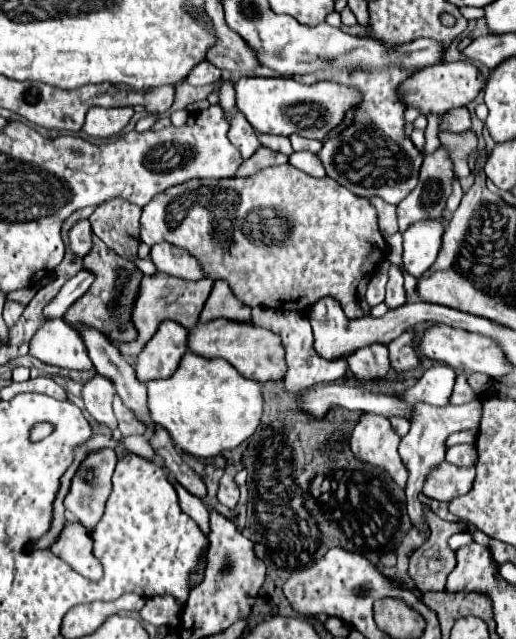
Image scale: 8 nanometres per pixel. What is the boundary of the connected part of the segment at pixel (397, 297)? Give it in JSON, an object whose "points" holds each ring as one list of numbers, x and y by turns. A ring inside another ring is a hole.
{"points":[[389,265,389,281,387,281,387,293,385,293,385,303,387,307,401,307,405,303,405,289,403,289,403,275,395,265]]}

